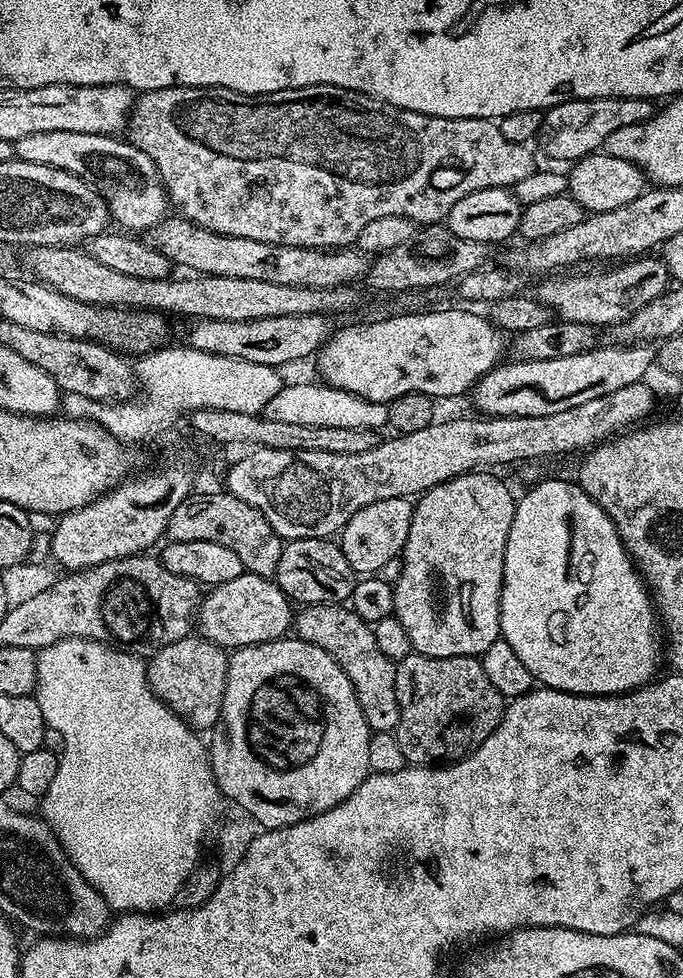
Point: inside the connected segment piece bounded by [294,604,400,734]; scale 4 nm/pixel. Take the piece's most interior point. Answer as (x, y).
(337, 629)

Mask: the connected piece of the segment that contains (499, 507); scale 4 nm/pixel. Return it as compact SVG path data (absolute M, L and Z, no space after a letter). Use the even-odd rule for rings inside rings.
M477 470L466 472L463 476L455 476L446 482L436 484L429 488L415 501L410 522L410 534L406 538L406 546L402 553L404 565L400 568L400 577L394 580L392 593L394 594L394 614L398 622L402 622L406 634L410 634L410 642L415 651L424 656L434 658L454 658L455 656L481 657L495 640L501 639L500 634L500 591L504 585L504 551L510 534L510 526L514 522L517 497L496 476L491 476L491 471Z

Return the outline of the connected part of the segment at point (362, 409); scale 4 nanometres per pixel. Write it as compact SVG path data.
M327 382L319 383L285 383L284 388L263 408L263 415L274 422L298 422L298 426L350 426L380 430L388 424L388 405L370 402L353 392L334 388Z

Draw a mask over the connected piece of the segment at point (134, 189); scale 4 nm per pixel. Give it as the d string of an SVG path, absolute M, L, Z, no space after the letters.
M49 130L46 134L26 134L26 138L18 138L14 141L14 156L15 159L34 162L38 166L54 166L58 170L81 176L108 203L111 219L115 223L117 220L121 229L144 234L169 215L168 191L164 189L160 172L152 159L127 139L115 135Z

